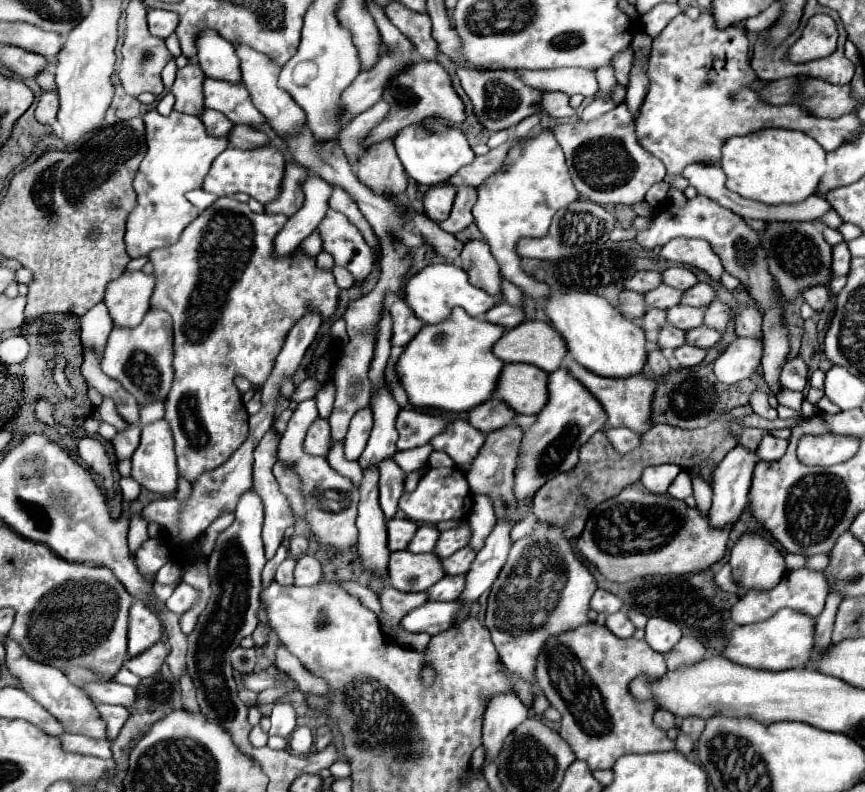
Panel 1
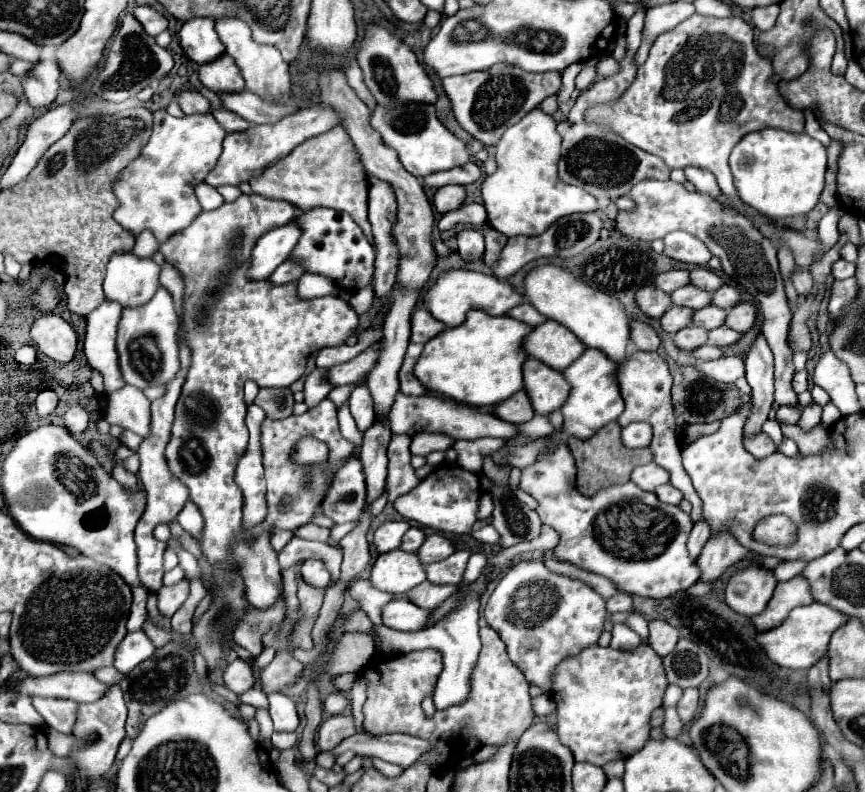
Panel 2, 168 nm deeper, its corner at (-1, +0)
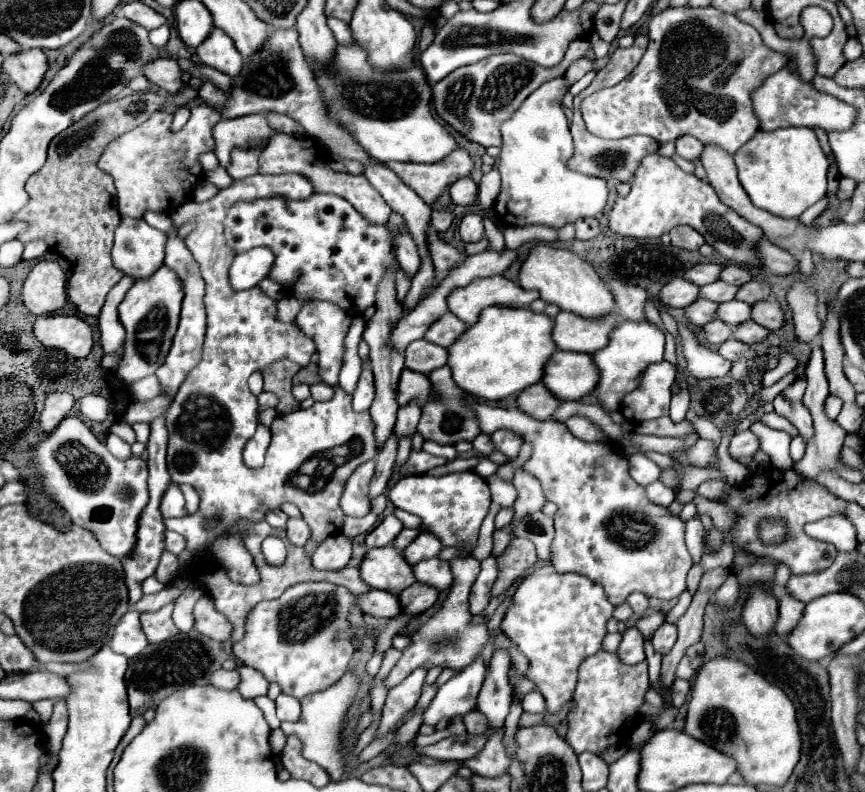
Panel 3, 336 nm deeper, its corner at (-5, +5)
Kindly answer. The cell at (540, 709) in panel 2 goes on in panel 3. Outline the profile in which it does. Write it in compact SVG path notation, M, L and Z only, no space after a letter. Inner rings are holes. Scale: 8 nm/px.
M538 691L526 693L526 695L522 697L522 709L528 711L528 713L544 713L546 703L544 703L542 693L538 693Z

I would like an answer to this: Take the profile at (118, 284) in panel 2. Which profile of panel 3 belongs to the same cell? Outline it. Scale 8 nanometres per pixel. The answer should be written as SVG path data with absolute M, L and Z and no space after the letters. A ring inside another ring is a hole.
M122 215L120 225L116 227L114 233L112 261L122 273L130 277L150 277L164 261L164 245L166 245L166 235L162 231L150 227L144 219L132 219Z

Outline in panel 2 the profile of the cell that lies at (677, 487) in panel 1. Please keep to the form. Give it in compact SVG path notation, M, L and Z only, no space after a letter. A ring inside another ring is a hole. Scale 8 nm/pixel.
M672 484L658 486L656 496L658 496L662 502L666 502L666 504L680 504L680 502L682 502L682 498L684 498L684 494L682 494L678 488L674 488Z

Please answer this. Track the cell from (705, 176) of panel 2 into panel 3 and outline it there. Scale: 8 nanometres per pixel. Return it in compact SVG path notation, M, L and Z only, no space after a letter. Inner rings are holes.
M680 137L680 141L676 141L676 153L688 161L698 159L702 155L702 149L704 147L694 137Z

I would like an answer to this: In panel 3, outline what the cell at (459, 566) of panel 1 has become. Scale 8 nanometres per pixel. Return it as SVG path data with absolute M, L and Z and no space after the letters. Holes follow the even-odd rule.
M434 557L434 559L412 565L412 569L416 573L416 581L436 587L438 591L446 591L452 585L452 571L448 561L440 561Z

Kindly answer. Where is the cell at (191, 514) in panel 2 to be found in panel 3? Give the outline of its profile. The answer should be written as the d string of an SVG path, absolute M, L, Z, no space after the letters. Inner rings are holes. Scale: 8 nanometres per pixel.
M180 485L180 491L182 491L182 495L184 495L184 499L186 499L186 509L190 511L190 513L196 513L198 511L198 493L190 487L190 485Z

